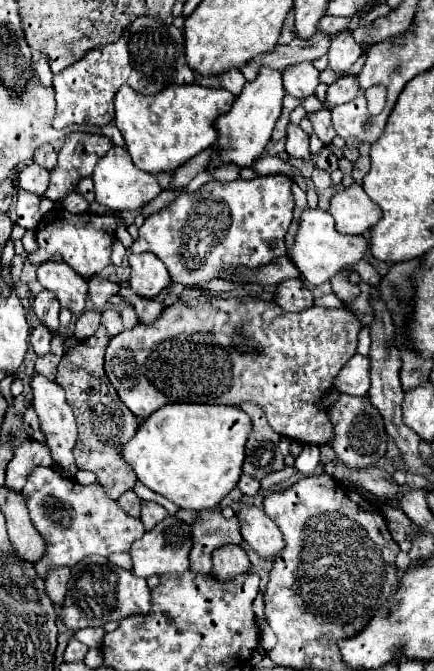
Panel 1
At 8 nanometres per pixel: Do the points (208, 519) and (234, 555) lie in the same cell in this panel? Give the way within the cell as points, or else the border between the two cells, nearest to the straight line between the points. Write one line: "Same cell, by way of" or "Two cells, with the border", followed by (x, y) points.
Two cells, with the border (211, 573), (212, 555), (213, 552), (217, 550), (217, 548), (220, 548), (225, 544), (241, 545)

